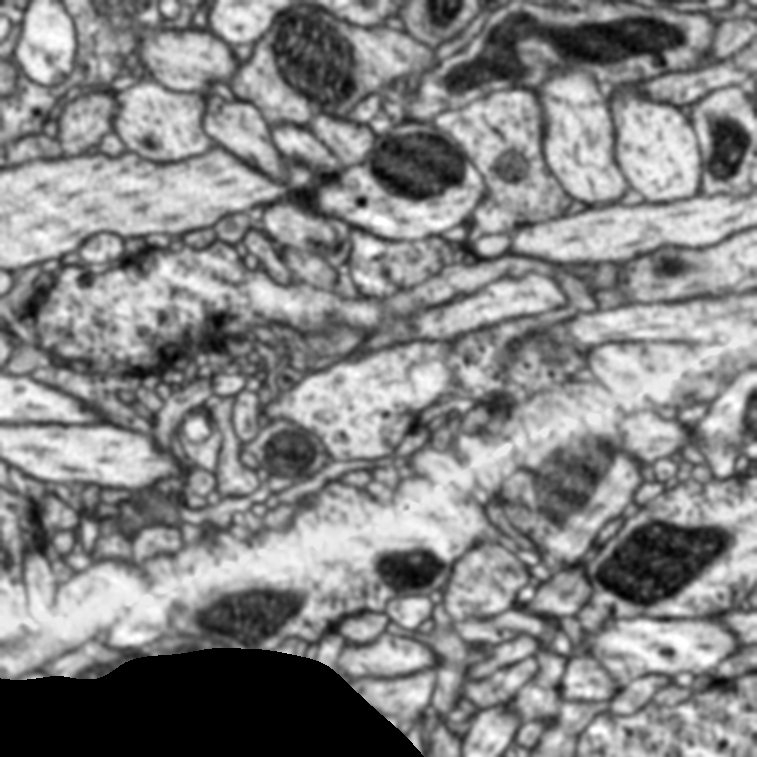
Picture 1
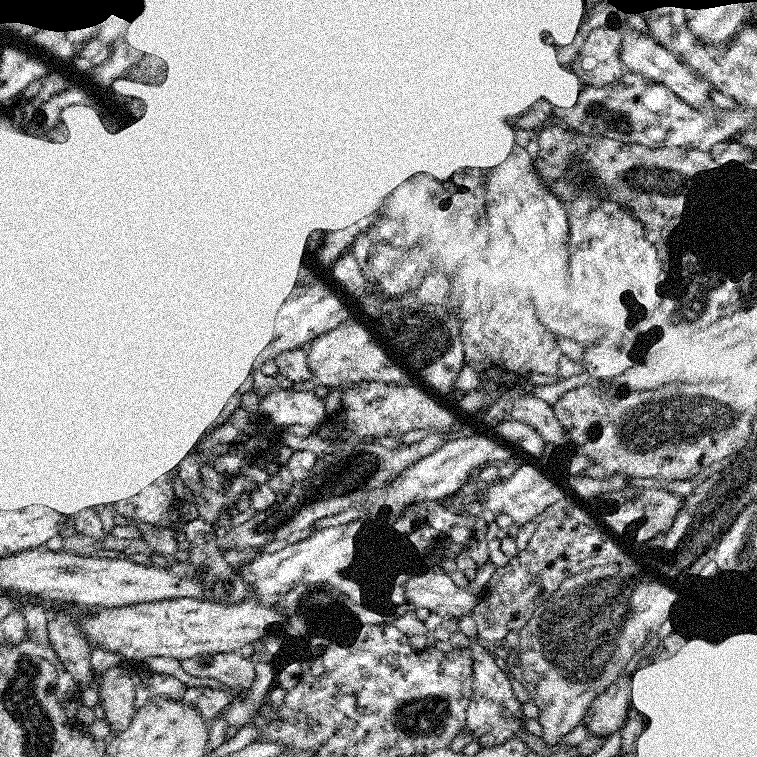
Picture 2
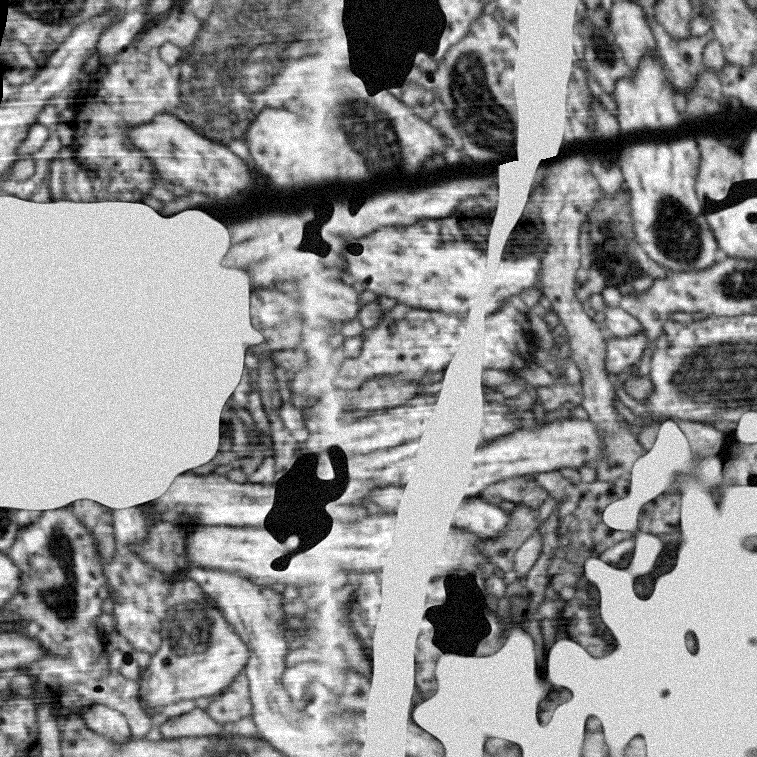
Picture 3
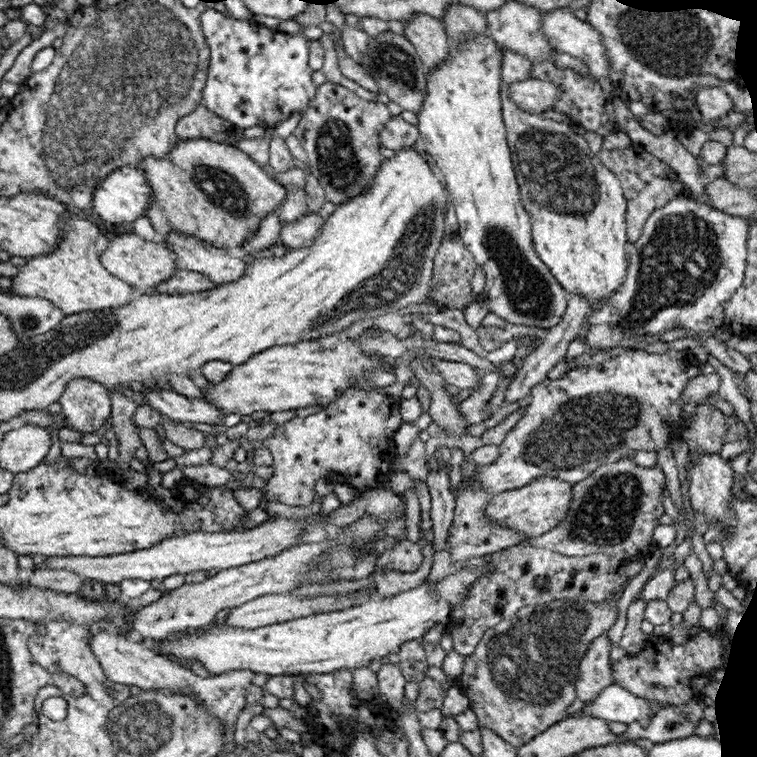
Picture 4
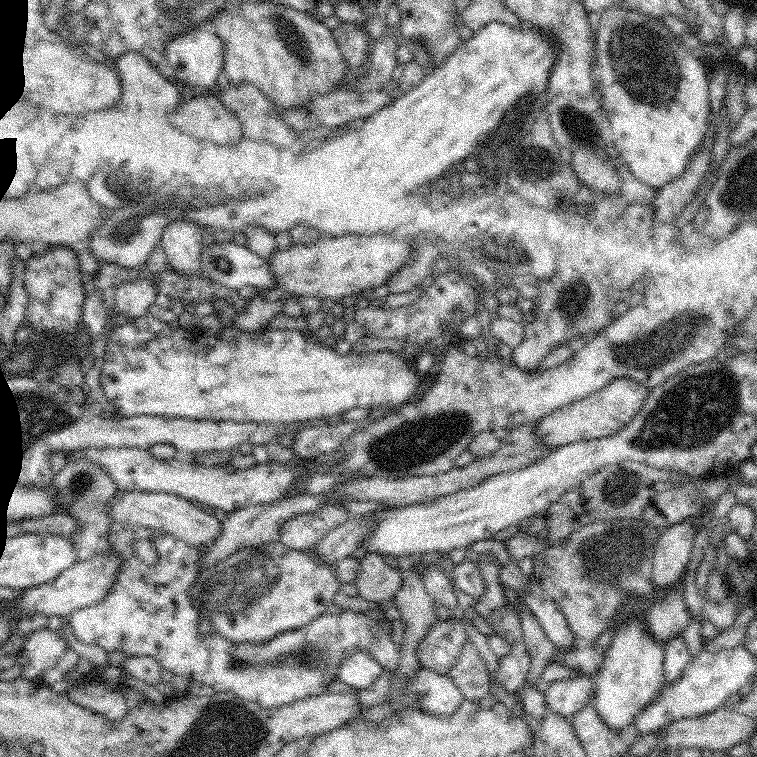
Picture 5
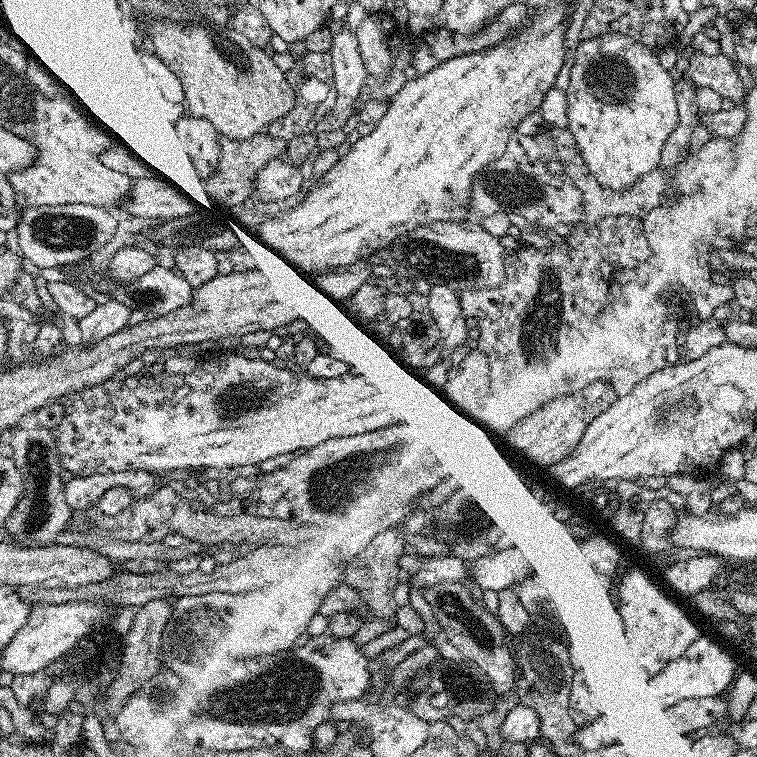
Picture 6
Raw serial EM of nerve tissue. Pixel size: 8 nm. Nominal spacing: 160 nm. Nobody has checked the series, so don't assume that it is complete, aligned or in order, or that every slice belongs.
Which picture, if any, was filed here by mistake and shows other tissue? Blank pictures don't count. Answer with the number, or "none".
none

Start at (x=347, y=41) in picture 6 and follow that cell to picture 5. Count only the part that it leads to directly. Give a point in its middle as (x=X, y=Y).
(x=383, y=62)

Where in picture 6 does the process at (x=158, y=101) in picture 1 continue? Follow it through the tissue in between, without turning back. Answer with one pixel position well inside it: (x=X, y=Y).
(x=67, y=175)

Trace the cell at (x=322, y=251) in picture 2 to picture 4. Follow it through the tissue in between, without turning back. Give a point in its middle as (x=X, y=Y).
(x=203, y=189)

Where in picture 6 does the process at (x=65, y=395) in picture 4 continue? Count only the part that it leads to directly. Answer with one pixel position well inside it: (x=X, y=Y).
(x=131, y=262)

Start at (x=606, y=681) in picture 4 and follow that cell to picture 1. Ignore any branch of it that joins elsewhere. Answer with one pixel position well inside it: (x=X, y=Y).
(x=565, y=592)

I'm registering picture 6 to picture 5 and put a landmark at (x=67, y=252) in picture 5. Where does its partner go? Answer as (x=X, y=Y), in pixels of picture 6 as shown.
(x=12, y=306)

